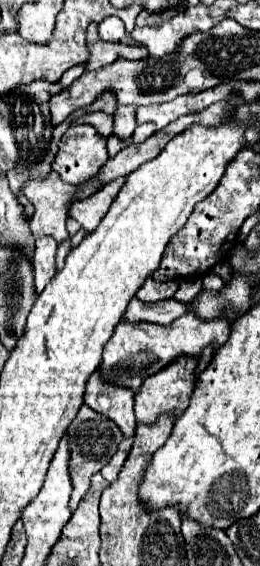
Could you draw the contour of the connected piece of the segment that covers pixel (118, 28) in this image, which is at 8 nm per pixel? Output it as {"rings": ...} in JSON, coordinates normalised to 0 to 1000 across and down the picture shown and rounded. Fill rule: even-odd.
{"rings":[[[450,28],[400,32],[377,53],[385,53],[385,64],[412,74],[462,74],[481,64],[492,64],[473,37]]]}

